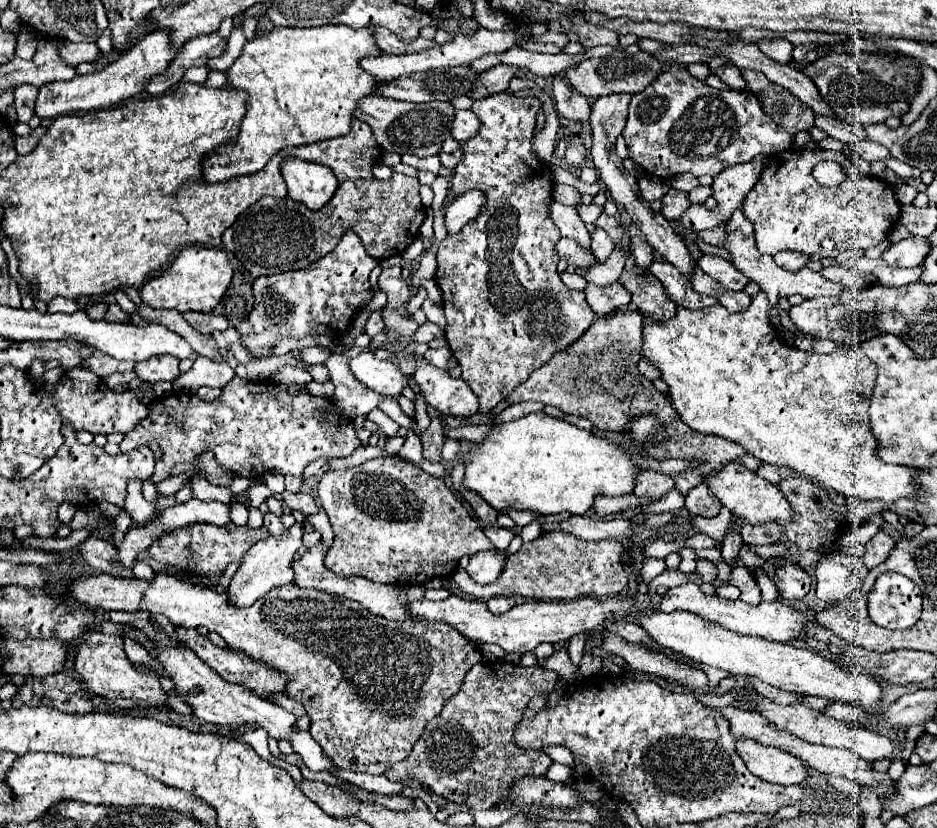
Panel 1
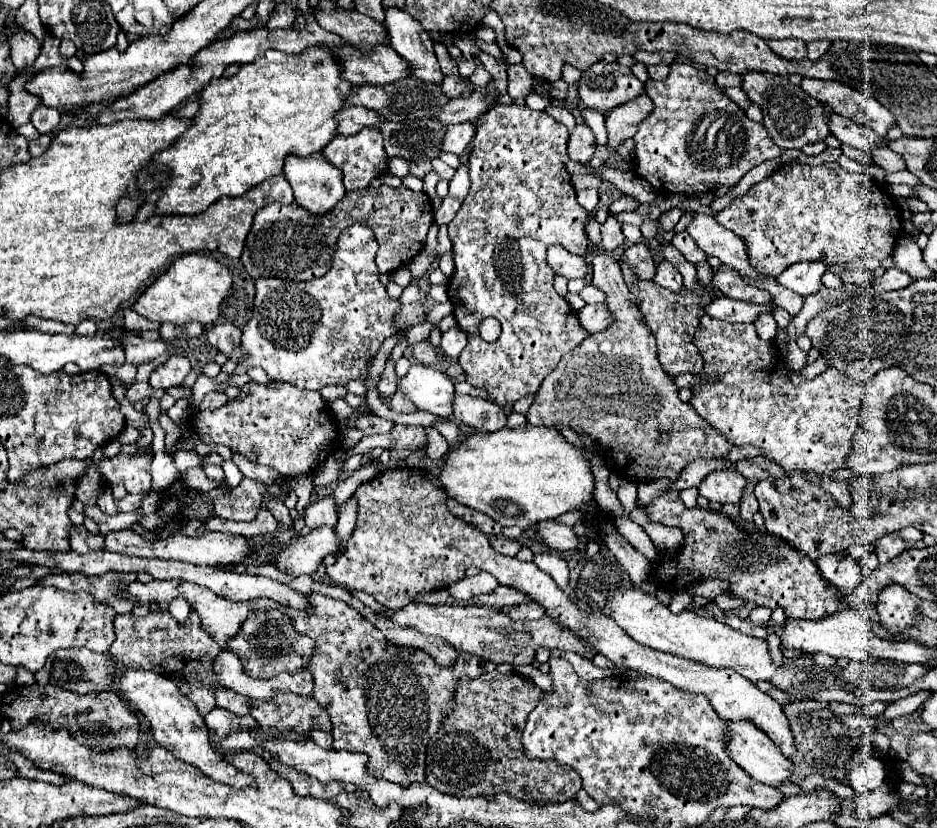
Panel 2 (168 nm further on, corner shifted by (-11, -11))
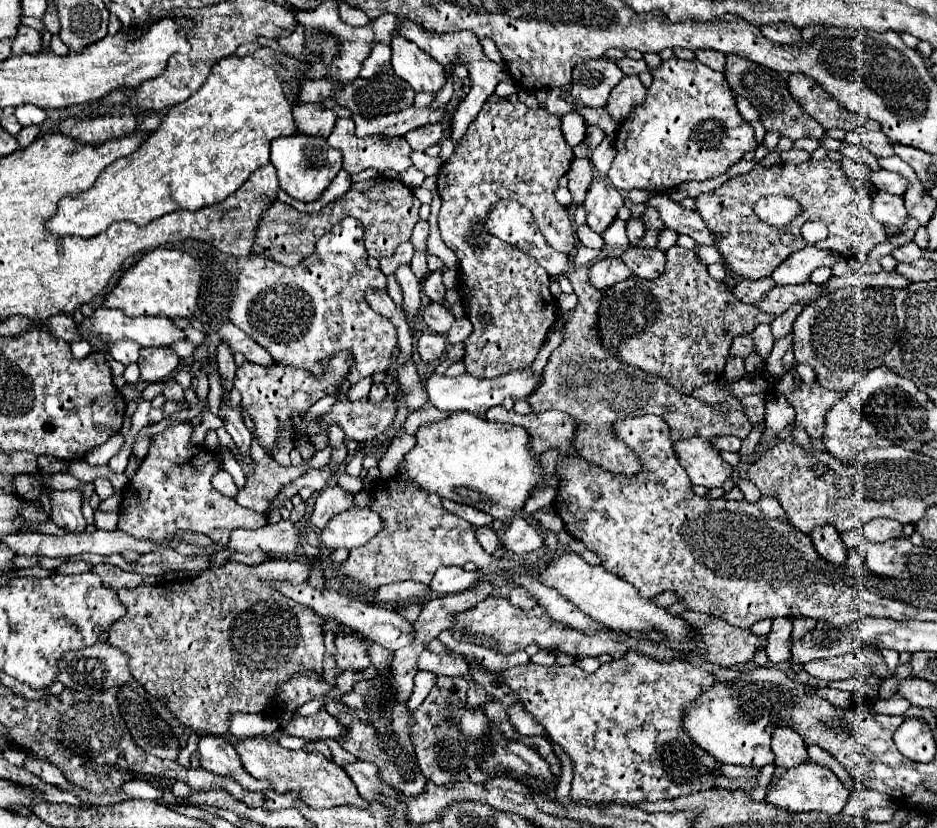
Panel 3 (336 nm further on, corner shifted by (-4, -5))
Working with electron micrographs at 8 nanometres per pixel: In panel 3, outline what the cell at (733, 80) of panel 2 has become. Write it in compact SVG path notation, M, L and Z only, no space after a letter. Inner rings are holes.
M697 50L695 56L697 56L697 60L701 64L711 66L713 70L719 70L719 72L725 70L725 56L719 54L719 52L715 52L715 50Z

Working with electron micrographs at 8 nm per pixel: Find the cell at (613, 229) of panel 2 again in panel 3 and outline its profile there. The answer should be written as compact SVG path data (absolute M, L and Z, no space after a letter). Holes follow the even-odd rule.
M593 180L583 208L587 210L587 226L599 234L605 232L605 228L615 220L617 210L623 206L623 196L617 188L603 180Z

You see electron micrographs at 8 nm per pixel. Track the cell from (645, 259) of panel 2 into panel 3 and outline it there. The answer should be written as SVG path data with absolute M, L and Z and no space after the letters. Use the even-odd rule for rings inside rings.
M619 258L597 260L589 268L589 282L597 290L607 290L613 284L623 282L629 276L631 276L631 270L627 270L627 266L623 266L623 262L619 262Z

